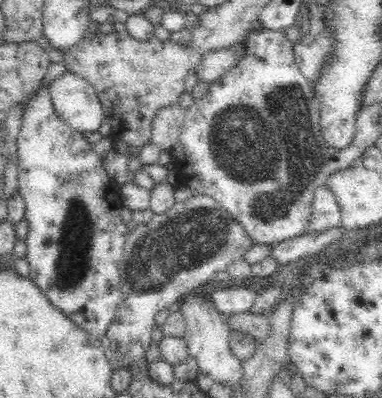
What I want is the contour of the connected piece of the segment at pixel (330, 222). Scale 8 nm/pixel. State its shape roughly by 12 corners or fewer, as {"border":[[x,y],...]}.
{"border":[[324,186],[314,189],[306,232],[340,227],[340,207]]}

